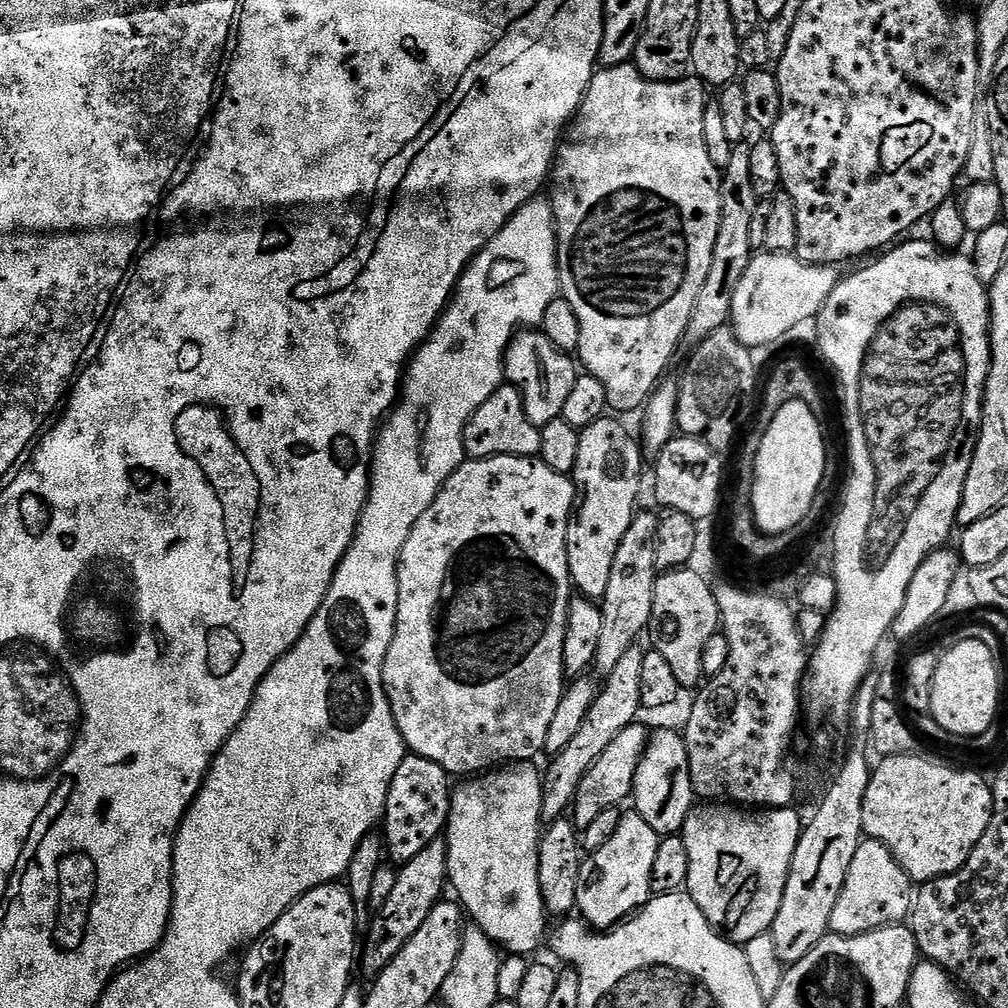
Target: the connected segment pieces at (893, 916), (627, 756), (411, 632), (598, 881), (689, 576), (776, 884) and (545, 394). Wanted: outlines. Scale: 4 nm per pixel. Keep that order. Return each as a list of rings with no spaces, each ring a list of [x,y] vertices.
[[[864,838],[846,873],[841,896],[830,914],[829,929],[838,936],[861,936],[887,924],[899,924],[909,919],[914,899],[914,884],[882,842]]]
[[[637,722],[626,726],[626,730],[621,730],[615,736],[614,742],[610,742],[610,746],[606,746],[606,750],[602,750],[598,762],[594,762],[594,766],[590,766],[586,778],[582,778],[582,786],[578,786],[576,802],[570,809],[571,819],[577,829],[585,830],[602,811],[607,808],[615,808],[621,803],[619,800],[627,801],[631,797],[634,774],[638,770],[638,762],[646,750],[650,735],[649,729],[644,729],[642,724]]]
[[[495,456],[485,460],[465,459],[463,464],[450,474],[450,478],[444,483],[444,489],[434,498],[430,510],[414,522],[414,530],[410,530],[410,538],[406,538],[406,546],[402,546],[400,555],[400,566],[396,570],[398,578],[398,614],[396,615],[396,629],[394,638],[390,642],[390,650],[386,650],[386,658],[382,666],[382,682],[386,690],[386,698],[390,702],[390,710],[394,714],[394,722],[404,739],[404,747],[409,753],[426,758],[430,762],[438,762],[438,766],[445,768],[453,777],[468,778],[473,774],[483,774],[497,766],[507,766],[518,760],[537,759],[536,755],[541,755],[546,746],[546,734],[550,731],[550,721],[554,718],[554,713],[558,711],[558,702],[562,698],[566,687],[566,677],[564,674],[564,658],[562,656],[562,642],[566,642],[566,618],[568,617],[568,601],[574,595],[572,587],[572,575],[568,572],[568,520],[572,517],[572,509],[576,502],[576,486],[569,477],[558,474],[558,470],[550,470],[546,462],[530,456]]]
[[[635,810],[622,816],[618,823],[618,830],[615,830],[610,840],[591,853],[592,864],[581,863],[576,906],[585,924],[596,930],[611,930],[639,912],[649,900],[653,899],[650,870],[654,870],[654,857],[658,854],[661,839],[660,835],[650,826],[650,822],[646,822],[646,818],[639,816]]]
[[[687,566],[664,570],[657,575],[654,610],[646,636],[652,639],[651,647],[655,652],[662,654],[662,658],[666,658],[666,662],[674,669],[674,678],[678,678],[681,689],[695,689],[705,679],[702,654],[706,654],[706,642],[717,636],[721,628],[713,585],[694,574]]]
[[[704,802],[693,807],[686,818],[682,835],[686,851],[690,853],[687,895],[691,896],[709,922],[737,945],[743,946],[750,942],[750,938],[765,935],[782,906],[791,860],[802,831],[802,820],[800,822],[796,810],[789,806],[752,811],[724,802]]]
[[[521,330],[512,337],[508,351],[504,353],[504,375],[507,383],[520,389],[526,418],[530,418],[536,428],[542,429],[546,422],[563,417],[566,398],[570,390],[574,390],[578,364],[569,353],[556,348],[543,330]]]

